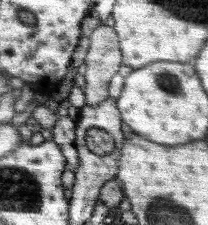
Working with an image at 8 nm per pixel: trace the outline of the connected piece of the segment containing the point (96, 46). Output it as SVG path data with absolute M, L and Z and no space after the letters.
M101 23L94 29L89 38L90 46L83 62L86 65L86 71L84 71L86 80L86 86L84 87L85 107L98 107L104 101L107 101L108 82L110 82L111 77L117 74L123 63L121 49L119 48L119 38L112 27Z

